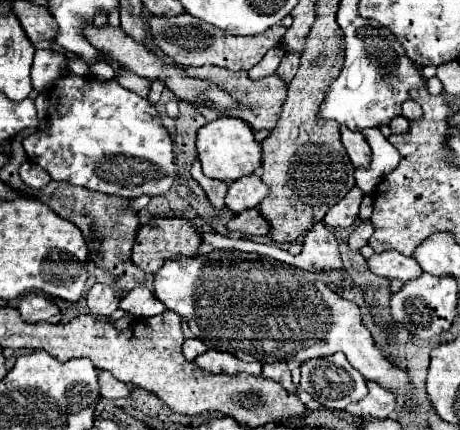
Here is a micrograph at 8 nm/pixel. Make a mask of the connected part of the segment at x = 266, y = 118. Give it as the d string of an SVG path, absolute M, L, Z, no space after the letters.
M203 65L203 67L185 67L185 73L193 79L201 79L201 81L209 81L213 85L217 85L219 89L223 89L225 93L229 93L239 105L229 109L229 111L223 111L225 117L241 117L243 121L247 121L251 125L253 131L261 131L261 129L267 129L271 131L279 119L279 111L281 111L281 105L285 101L285 95L287 95L287 85L277 77L277 75L269 75L269 77L263 77L263 79L249 79L247 71L229 71L225 67L215 67L215 65Z

